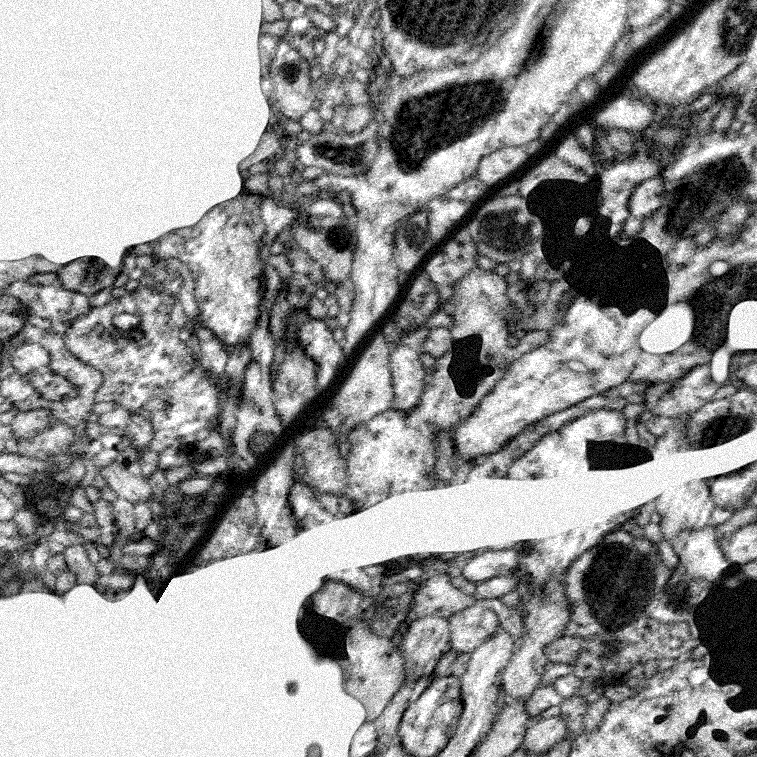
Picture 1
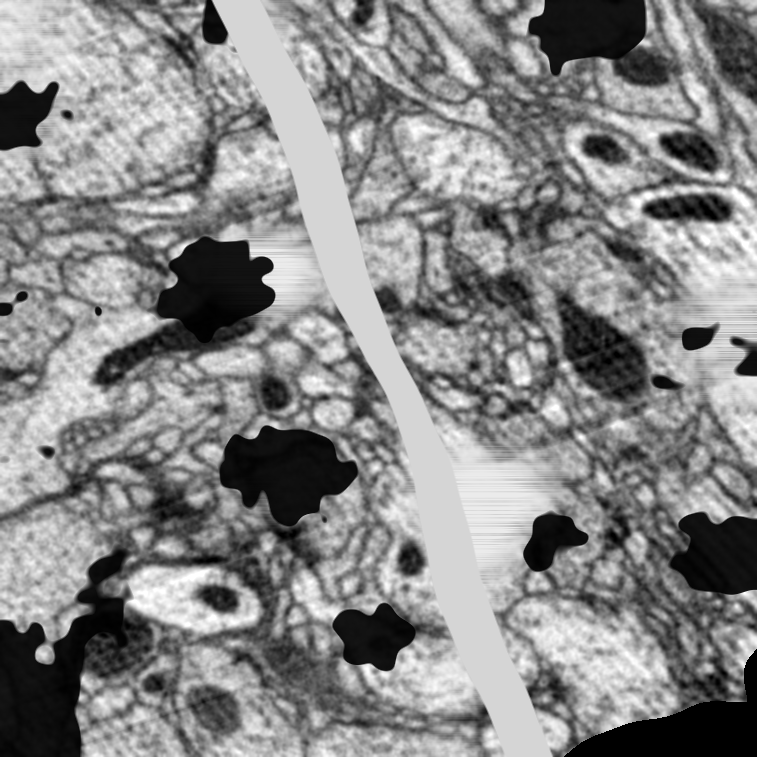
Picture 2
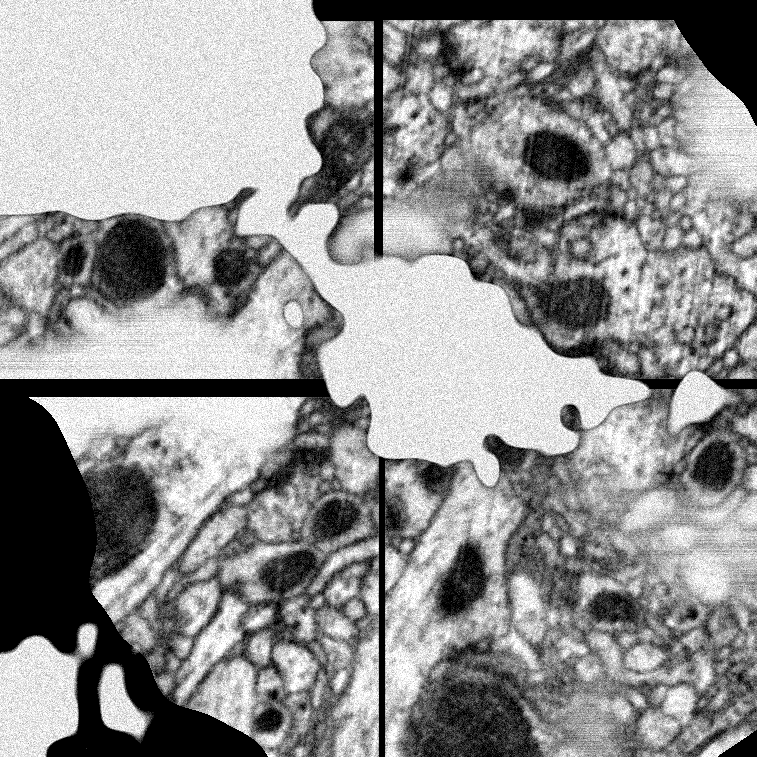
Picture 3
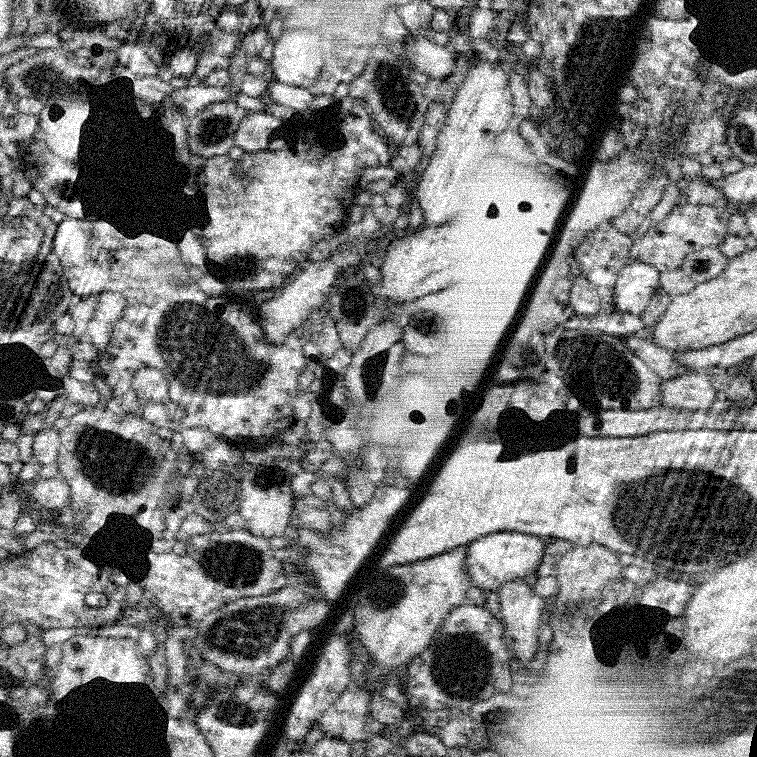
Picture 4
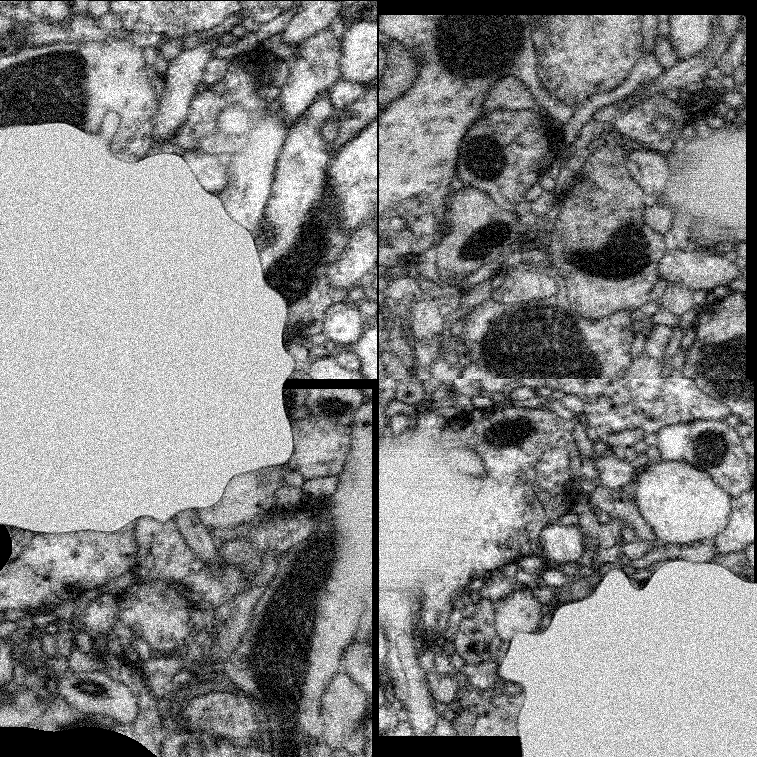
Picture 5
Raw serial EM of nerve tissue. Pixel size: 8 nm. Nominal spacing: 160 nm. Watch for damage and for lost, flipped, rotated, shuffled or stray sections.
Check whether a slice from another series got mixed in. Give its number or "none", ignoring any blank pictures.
2

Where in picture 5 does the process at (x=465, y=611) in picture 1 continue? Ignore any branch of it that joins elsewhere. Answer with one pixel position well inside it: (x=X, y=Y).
(x=368, y=47)

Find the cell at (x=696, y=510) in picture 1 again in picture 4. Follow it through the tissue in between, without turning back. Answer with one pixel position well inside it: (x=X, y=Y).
(x=583, y=571)

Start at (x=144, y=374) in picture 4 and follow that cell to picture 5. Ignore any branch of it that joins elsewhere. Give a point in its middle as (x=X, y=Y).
(x=607, y=254)

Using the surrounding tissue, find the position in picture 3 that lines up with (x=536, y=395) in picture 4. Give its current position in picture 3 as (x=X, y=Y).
(x=284, y=511)

